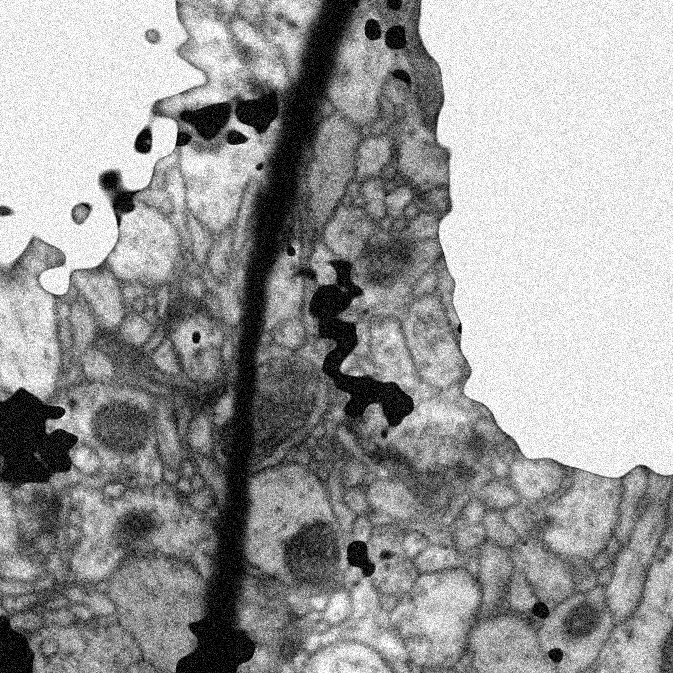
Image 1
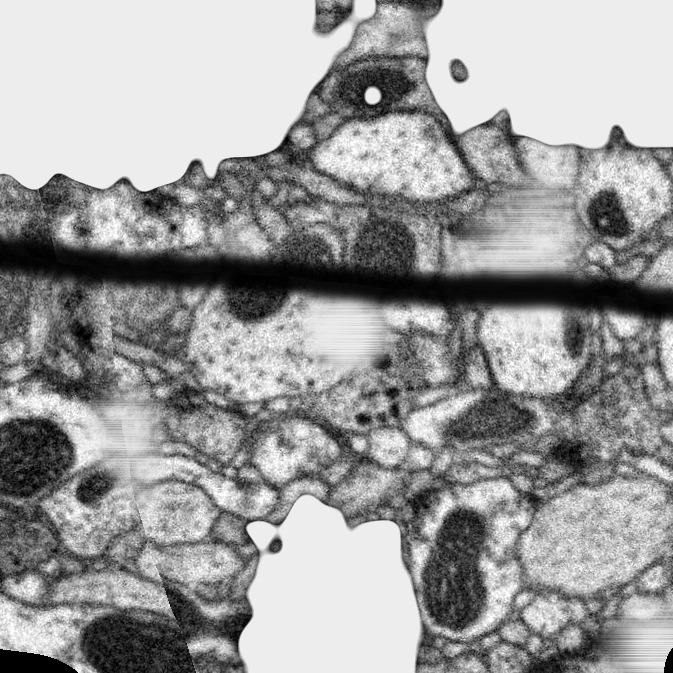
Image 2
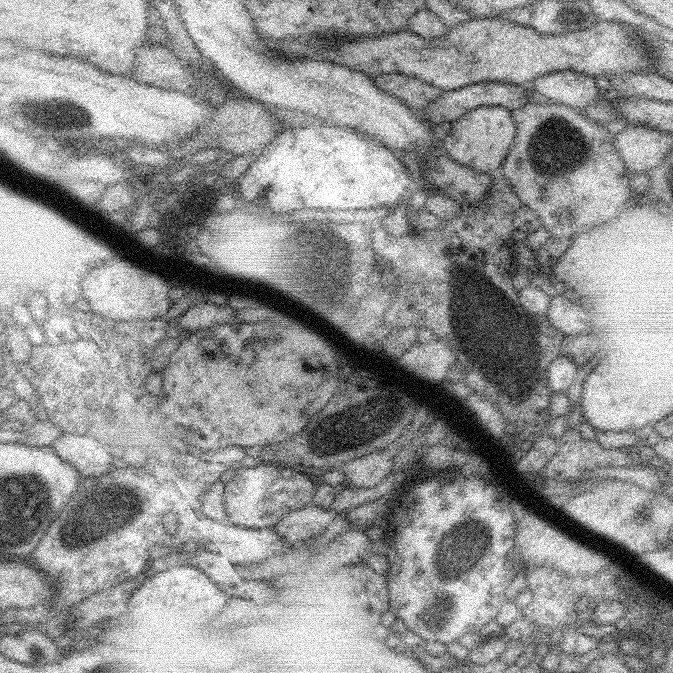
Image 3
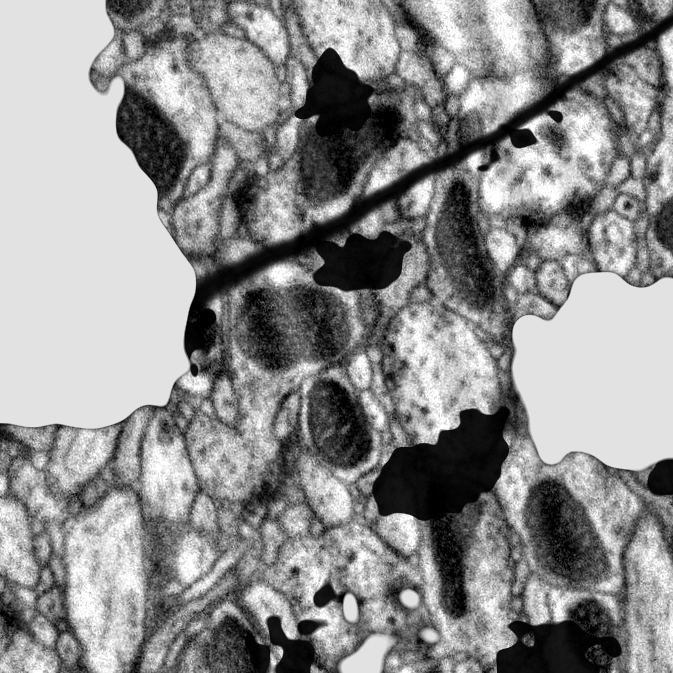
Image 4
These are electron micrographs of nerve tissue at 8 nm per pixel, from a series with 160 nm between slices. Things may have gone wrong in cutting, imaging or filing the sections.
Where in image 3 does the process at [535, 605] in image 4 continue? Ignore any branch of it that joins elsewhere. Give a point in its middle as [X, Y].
[94, 460]

